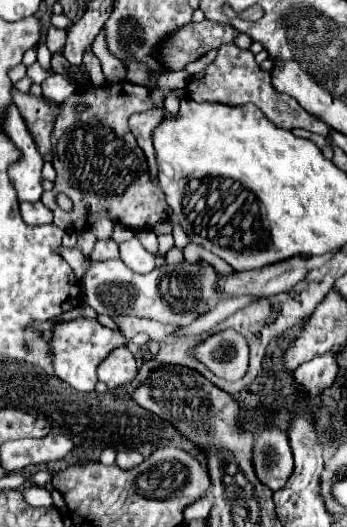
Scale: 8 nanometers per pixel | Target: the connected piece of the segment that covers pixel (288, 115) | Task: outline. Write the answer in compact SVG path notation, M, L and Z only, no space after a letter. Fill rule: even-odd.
M223 45L219 47L217 59L205 69L205 75L201 79L193 79L195 87L193 91L189 91L193 101L217 101L217 103L227 103L227 105L245 105L245 103L255 103L269 121L273 121L277 127L281 129L295 129L295 127L305 127L311 133L323 135L327 137L329 127L327 123L323 123L321 119L313 117L311 113L307 113L303 107L299 107L299 103L291 97L287 99L279 99L279 91L275 91L275 87L271 85L271 75L261 71L259 65L255 63L255 57L251 51L243 51L235 45Z

